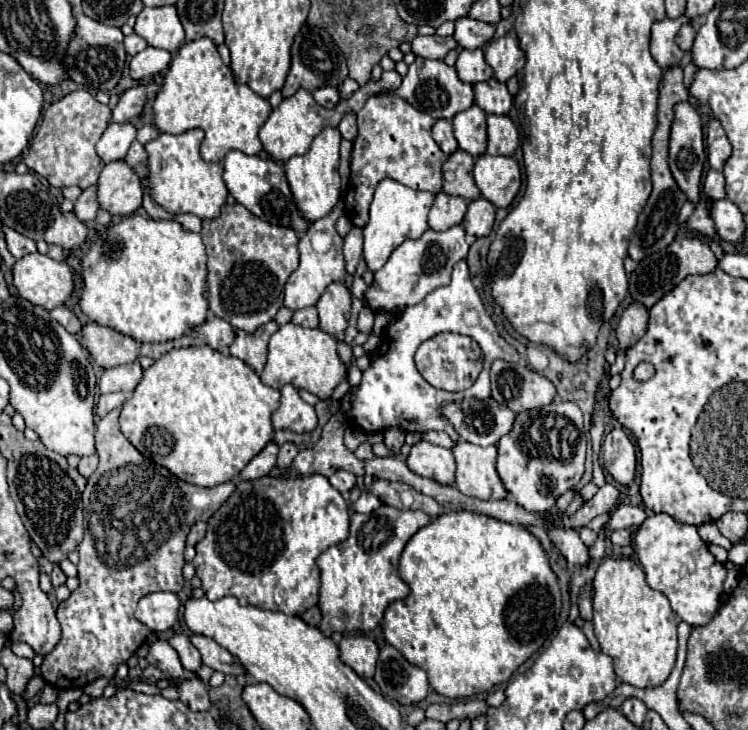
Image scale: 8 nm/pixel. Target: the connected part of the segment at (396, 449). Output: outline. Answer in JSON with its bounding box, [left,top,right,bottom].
[384,428,404,456]

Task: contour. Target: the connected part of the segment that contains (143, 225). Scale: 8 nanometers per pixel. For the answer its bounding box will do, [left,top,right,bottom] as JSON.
[80,214,208,342]

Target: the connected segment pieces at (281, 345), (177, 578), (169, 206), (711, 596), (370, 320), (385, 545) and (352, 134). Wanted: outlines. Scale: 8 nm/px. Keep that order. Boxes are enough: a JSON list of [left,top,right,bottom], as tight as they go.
[[260,322,344,400],[40,408,236,690],[144,128,228,218],[634,514,726,626],[356,306,374,332],[316,504,430,636],[338,112,356,140]]

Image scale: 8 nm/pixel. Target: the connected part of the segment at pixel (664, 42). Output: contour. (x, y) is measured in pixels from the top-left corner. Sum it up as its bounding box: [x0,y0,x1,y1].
[650,16,686,70]

